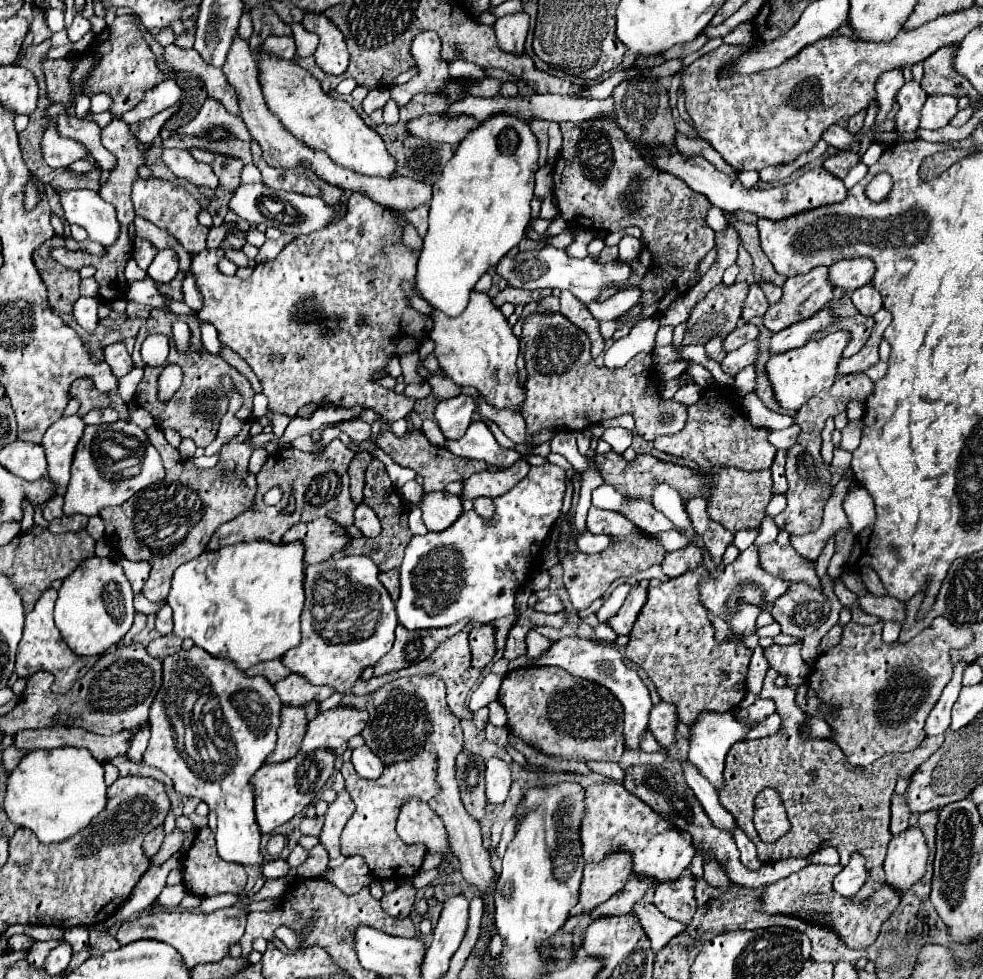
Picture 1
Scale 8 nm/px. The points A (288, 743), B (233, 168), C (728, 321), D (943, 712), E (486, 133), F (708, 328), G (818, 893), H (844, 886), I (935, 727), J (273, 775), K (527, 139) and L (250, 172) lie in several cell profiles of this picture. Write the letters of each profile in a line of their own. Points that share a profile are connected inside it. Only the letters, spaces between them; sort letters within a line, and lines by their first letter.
A
B
C F
D I
E K
G
H
J
L

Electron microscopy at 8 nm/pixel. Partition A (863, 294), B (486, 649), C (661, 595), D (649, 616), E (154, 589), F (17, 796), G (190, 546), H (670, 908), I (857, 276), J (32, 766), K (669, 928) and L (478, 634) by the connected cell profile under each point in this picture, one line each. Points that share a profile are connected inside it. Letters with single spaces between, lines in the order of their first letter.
A
B L
C D
E G
F J
H
I
K

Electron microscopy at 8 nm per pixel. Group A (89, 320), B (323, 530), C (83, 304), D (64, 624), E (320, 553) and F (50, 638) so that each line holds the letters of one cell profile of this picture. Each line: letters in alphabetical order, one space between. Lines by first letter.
A C
B E
D
F

